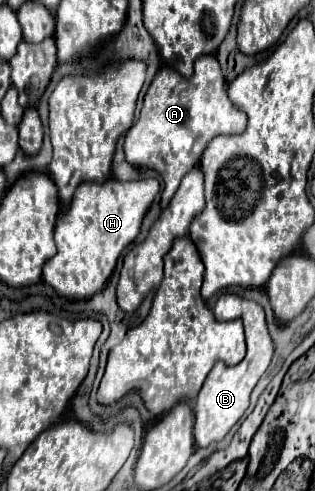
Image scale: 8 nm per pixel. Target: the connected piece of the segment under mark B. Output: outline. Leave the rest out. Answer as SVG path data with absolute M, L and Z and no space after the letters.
M224 293L216 301L214 315L218 321L234 321L234 319L242 321L248 351L246 351L246 357L238 365L226 367L223 361L218 361L212 367L212 371L208 373L208 377L194 401L194 419L196 419L194 421L194 439L196 439L198 447L208 447L212 441L224 439L228 435L228 431L238 423L238 419L248 409L248 401L250 401L250 393L252 393L254 385L268 369L270 359L274 355L274 345L272 345L272 339L270 339L270 333L266 327L264 309L258 303L242 299L232 293Z

